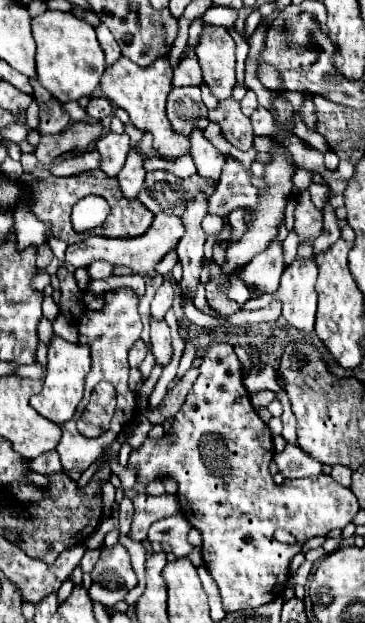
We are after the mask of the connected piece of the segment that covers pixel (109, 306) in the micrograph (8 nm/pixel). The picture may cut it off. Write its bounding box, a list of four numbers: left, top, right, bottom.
[78,290,142,434]

